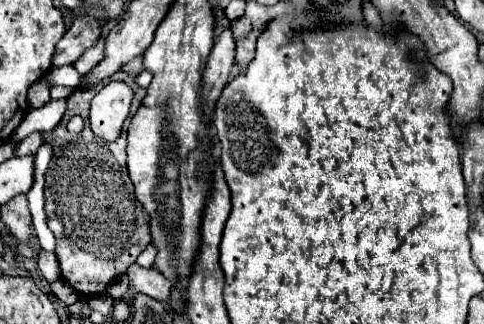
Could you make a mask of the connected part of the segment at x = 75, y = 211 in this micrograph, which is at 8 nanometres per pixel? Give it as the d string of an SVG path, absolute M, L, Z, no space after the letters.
M74 89L74 93L68 97L68 109L66 115L68 119L72 115L80 115L86 121L86 127L82 133L68 133L66 123L68 119L62 119L56 129L42 133L44 143L52 145L52 161L46 171L46 217L48 217L48 227L56 235L58 245L56 245L56 257L60 261L62 277L78 291L84 295L94 295L94 293L104 293L110 281L114 277L120 277L126 273L126 269L136 263L136 257L150 245L150 229L148 229L148 217L142 211L142 205L138 205L134 197L134 187L126 171L126 127L118 141L100 141L92 129L90 129L90 99L92 99L92 89Z

